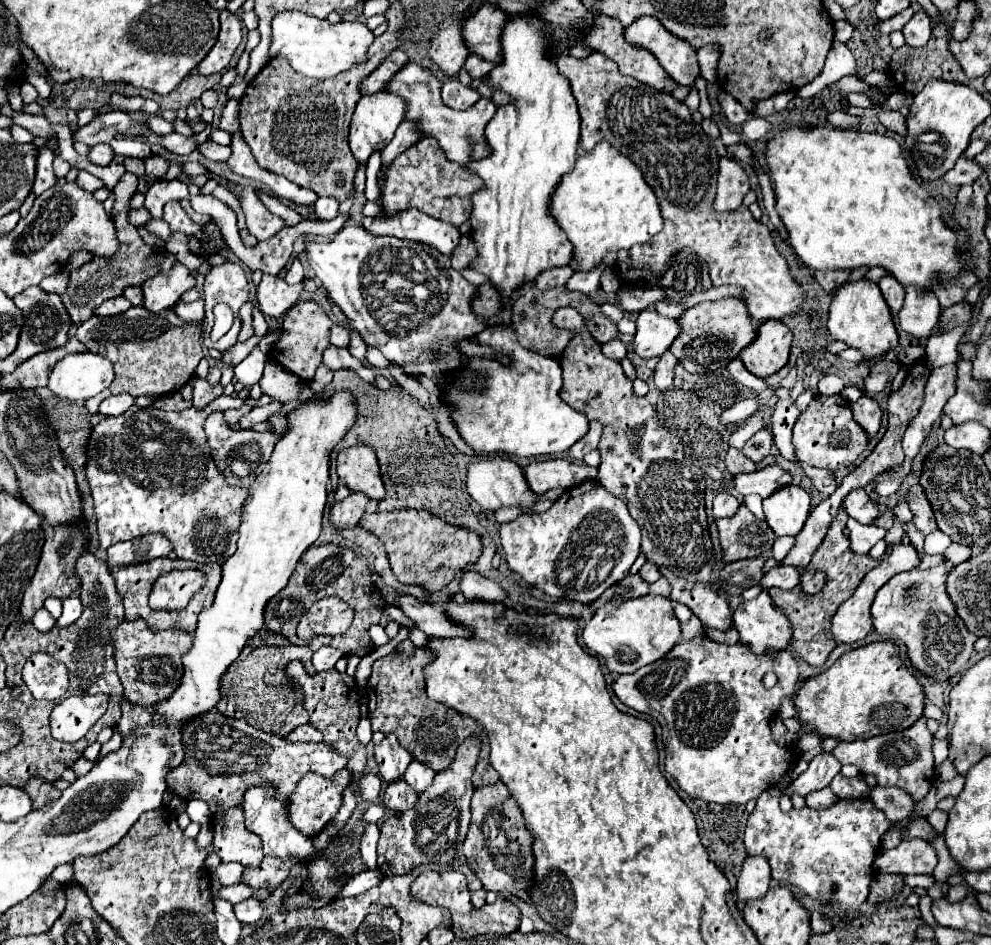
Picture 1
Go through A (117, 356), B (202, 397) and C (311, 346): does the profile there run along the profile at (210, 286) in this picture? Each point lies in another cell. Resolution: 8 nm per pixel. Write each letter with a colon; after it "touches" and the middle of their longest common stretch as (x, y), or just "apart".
A: touches (202, 332)
B: apart
C: apart

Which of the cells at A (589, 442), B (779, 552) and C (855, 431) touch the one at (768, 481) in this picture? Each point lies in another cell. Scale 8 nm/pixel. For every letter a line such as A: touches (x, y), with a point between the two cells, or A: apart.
A: apart
B: apart
C: apart

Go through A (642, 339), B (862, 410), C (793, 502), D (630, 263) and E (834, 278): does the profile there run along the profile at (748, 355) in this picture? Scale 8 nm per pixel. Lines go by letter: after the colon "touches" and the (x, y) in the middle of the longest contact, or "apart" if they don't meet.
A: apart
B: apart
C: apart
D: touches (769, 319)
E: apart

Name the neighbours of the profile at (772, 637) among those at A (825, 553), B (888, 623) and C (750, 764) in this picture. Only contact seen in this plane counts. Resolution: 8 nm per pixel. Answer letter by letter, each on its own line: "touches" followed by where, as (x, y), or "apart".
A: touches (782, 613)
B: apart
C: touches (751, 651)

